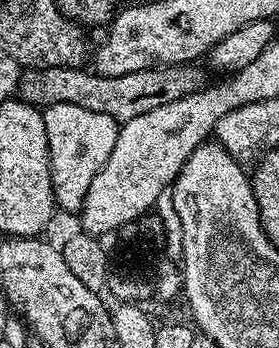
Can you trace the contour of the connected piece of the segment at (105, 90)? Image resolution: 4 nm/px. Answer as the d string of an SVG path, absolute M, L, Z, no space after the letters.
M197 63L166 65L114 77L107 77L85 67L29 71L21 78L19 97L27 104L38 107L75 103L75 107L87 107L87 111L99 111L99 115L107 115L115 122L124 123L144 115L146 111L155 111L155 107L163 107L163 103L175 103L175 99L183 99L183 95L204 89L207 78L199 66Z

